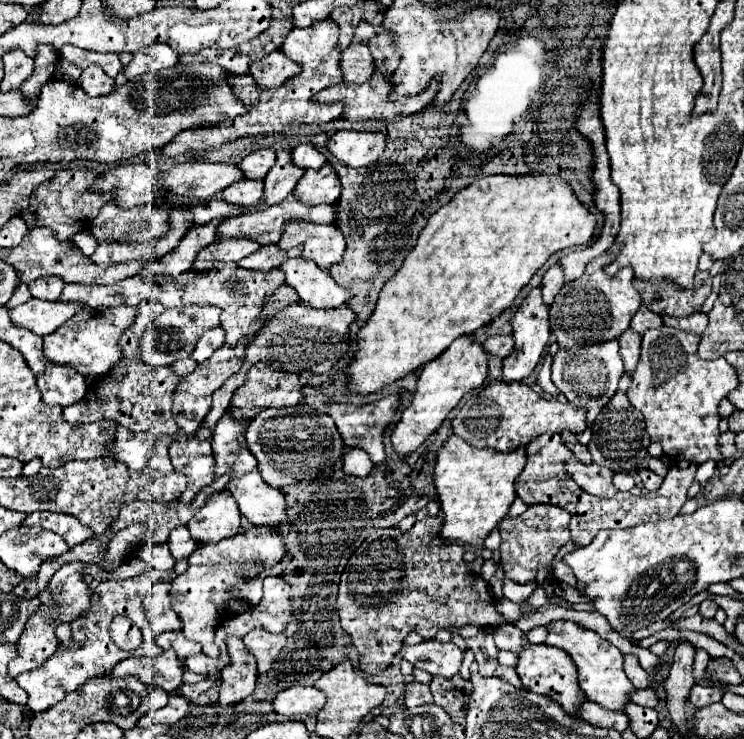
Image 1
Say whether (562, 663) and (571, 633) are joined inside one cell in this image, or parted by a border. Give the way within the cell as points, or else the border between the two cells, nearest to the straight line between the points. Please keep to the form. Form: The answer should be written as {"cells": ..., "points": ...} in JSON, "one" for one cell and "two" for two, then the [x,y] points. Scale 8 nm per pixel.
{"cells":"two","points":[[545,643],[556,648],[564,649],[572,657],[573,663],[576,665],[577,668],[577,679],[580,683],[581,691],[585,693],[587,699]]}

